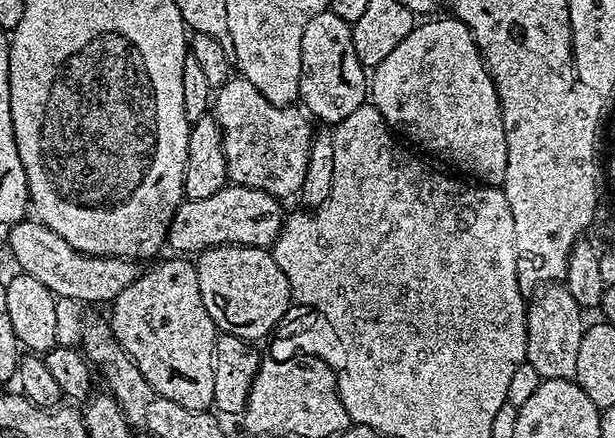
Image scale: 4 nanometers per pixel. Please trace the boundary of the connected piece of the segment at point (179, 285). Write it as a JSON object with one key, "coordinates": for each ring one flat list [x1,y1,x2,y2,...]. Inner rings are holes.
{"coordinates":[[172,255,169,258,169,261,162,262,161,265,156,266,154,269,146,269,135,283,130,287,126,287,126,291,122,291,122,295,118,295,116,300,111,302,112,317,110,316,110,324,112,326,112,336,118,339,118,343,130,355,130,359,138,367,138,371,142,371,142,375,146,375,146,383,150,383,150,387,154,387,154,391,158,395,162,395,166,399,174,399,174,403,182,403,182,407,187,409,208,411,213,408,214,359,216,358,218,330,214,319,210,319,210,311,206,311,206,303,202,303,202,291,198,291,198,271,195,264,180,255]]}

